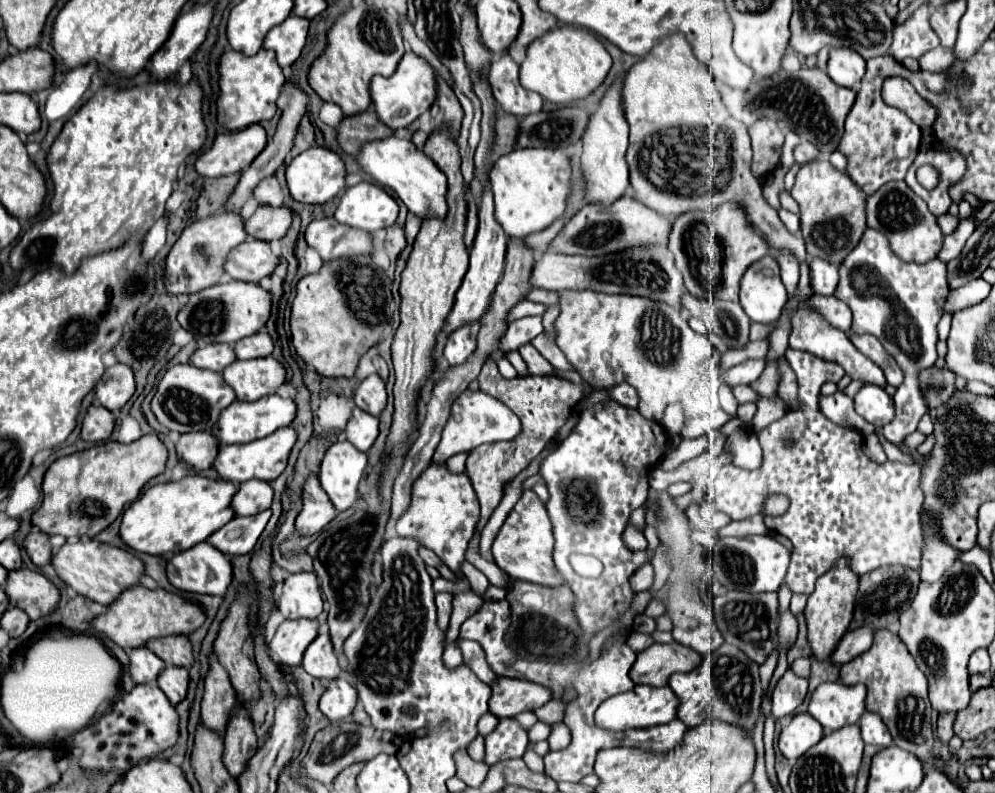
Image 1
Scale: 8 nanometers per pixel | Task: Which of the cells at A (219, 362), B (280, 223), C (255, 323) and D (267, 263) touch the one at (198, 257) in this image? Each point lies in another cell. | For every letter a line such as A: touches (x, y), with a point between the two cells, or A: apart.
A: apart
B: touches (244, 229)
C: touches (204, 288)
D: touches (229, 251)

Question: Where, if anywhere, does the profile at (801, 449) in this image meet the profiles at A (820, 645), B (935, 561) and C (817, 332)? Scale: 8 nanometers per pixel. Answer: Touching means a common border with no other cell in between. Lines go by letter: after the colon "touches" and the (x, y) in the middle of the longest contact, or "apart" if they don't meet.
A: touches (831, 569)
B: touches (924, 543)
C: touches (820, 357)

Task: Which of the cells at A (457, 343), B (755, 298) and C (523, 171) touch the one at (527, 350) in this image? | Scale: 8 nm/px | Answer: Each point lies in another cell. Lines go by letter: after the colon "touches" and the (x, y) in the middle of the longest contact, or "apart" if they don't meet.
A: apart
B: apart
C: apart

